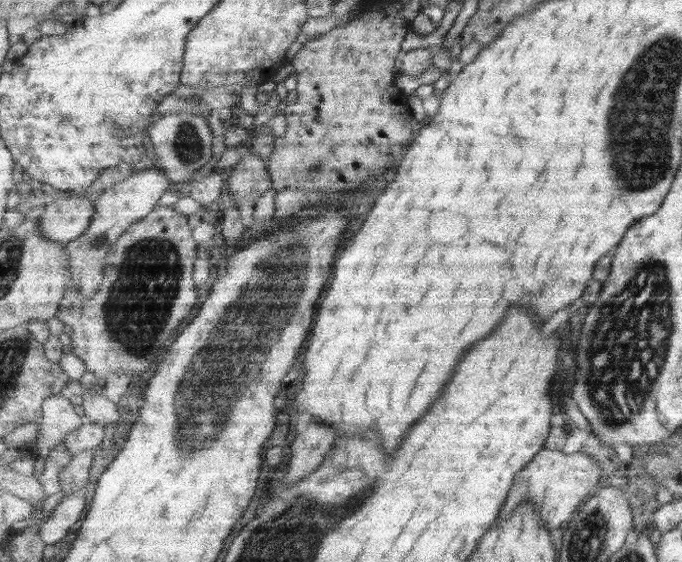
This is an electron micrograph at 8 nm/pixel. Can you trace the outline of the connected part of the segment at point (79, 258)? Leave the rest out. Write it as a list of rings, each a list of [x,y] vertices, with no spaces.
[[[156,166],[150,169],[142,169],[140,172],[135,172],[130,179],[126,179],[114,185],[111,190],[104,193],[95,202],[98,209],[94,215],[90,228],[80,238],[78,238],[78,240],[69,242],[65,246],[66,250],[69,252],[72,263],[72,272],[74,277],[73,282],[75,283],[75,286],[81,290],[81,293],[86,299],[96,297],[101,291],[101,286],[103,286],[105,279],[104,276],[109,255],[108,252],[110,252],[111,248],[113,248],[113,246],[126,234],[126,232],[129,231],[129,228],[133,226],[133,224],[145,219],[153,210],[156,210],[156,207],[160,204],[160,200],[162,200],[162,196],[174,187],[174,183],[170,181],[166,172]]]

